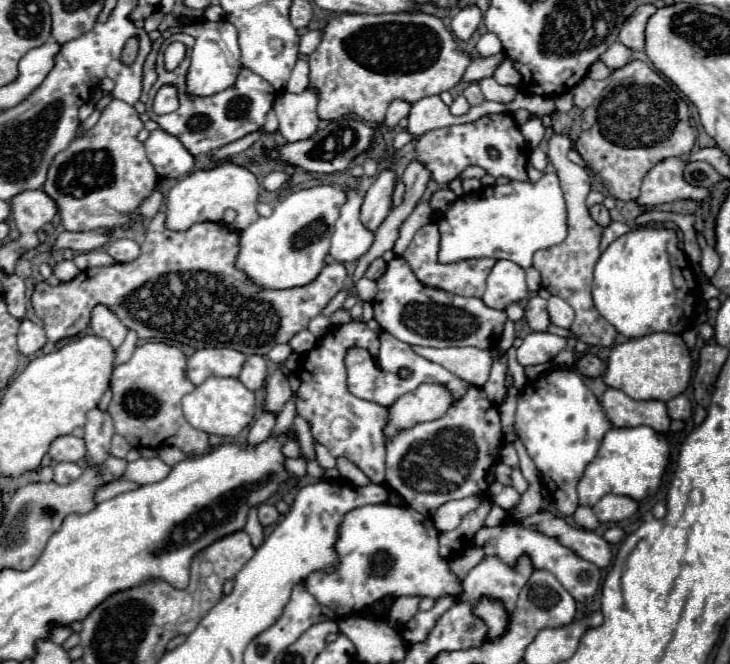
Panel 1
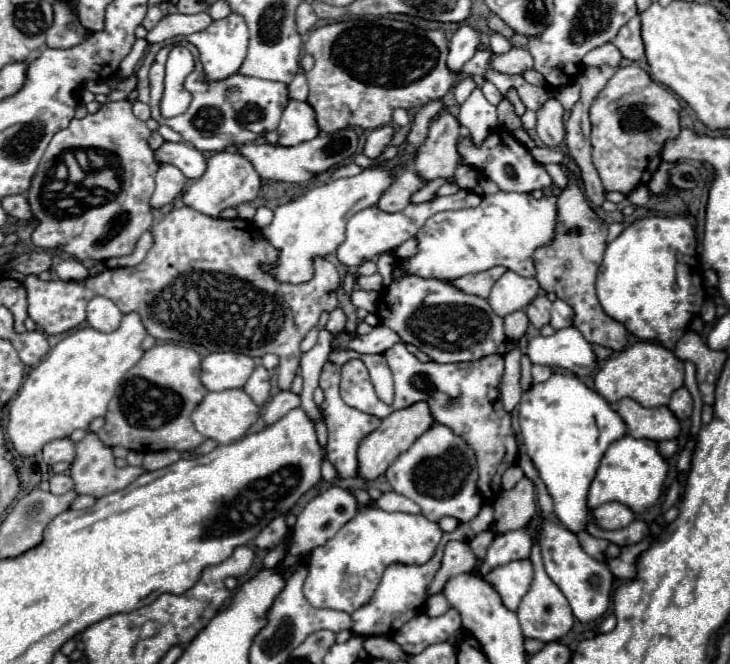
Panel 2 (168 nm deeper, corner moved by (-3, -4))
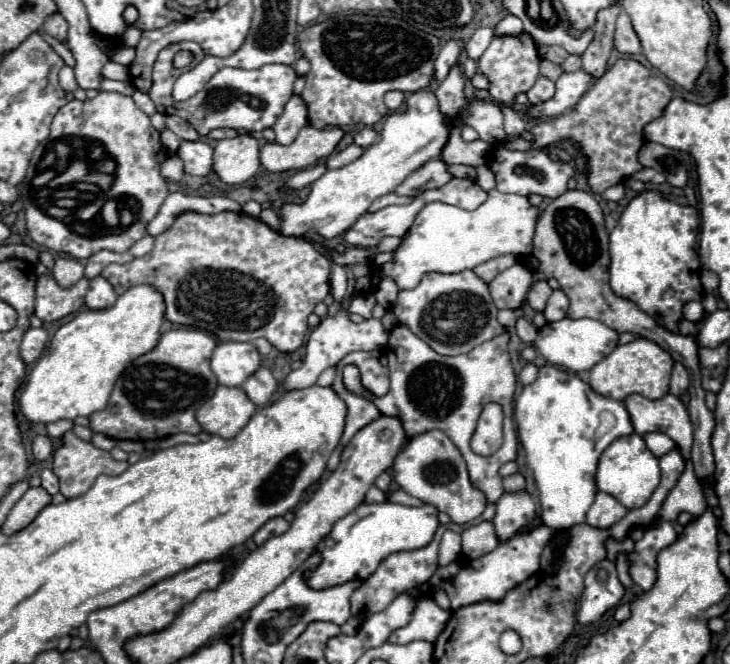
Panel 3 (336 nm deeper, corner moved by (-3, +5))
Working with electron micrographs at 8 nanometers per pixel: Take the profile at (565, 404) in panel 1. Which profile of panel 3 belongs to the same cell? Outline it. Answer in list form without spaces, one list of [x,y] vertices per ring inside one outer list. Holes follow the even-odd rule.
[[[543,366],[539,368],[537,380],[525,386],[515,400],[515,420],[517,420],[518,441],[523,446],[527,456],[527,466],[533,471],[535,484],[539,490],[541,524],[553,530],[567,530],[573,524],[585,522],[585,514],[597,494],[595,472],[597,472],[597,462],[601,452],[613,440],[633,432],[631,418],[629,418],[629,412],[625,410],[625,404],[593,392],[591,386],[573,372],[567,372],[559,366]]]

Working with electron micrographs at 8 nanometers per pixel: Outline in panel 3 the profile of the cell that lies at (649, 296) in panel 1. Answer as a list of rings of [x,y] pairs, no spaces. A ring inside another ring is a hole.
[[[645,190],[637,194],[627,208],[623,210],[617,226],[611,232],[611,288],[617,296],[633,300],[643,312],[653,316],[661,326],[677,332],[677,324],[683,318],[683,304],[689,300],[701,300],[703,288],[699,282],[699,266],[695,242],[699,234],[699,212],[693,206],[679,206],[671,200],[665,200],[657,190]]]

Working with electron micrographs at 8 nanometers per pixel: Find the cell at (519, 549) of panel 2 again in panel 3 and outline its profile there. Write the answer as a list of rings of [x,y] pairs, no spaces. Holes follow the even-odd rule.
[[[525,490],[505,492],[497,502],[497,514],[493,518],[499,540],[505,542],[523,528],[527,528],[533,520],[529,516],[535,514],[537,514],[537,504],[531,500],[529,492]]]

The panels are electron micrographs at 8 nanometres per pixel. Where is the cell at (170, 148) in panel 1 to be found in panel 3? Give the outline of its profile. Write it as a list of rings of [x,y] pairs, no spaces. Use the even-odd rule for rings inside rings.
[[[205,140],[181,142],[177,156],[183,160],[187,174],[207,176],[213,168],[213,148]]]

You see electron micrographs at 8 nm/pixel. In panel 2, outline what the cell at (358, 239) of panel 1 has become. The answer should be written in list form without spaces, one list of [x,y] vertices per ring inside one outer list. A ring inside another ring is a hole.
[[[459,189],[455,195],[449,197],[437,197],[431,203],[421,203],[421,205],[407,205],[403,211],[397,213],[385,213],[379,211],[377,207],[369,207],[363,209],[359,213],[355,213],[349,223],[347,223],[347,235],[345,241],[337,247],[335,255],[337,259],[347,265],[347,267],[359,267],[361,263],[375,259],[381,253],[389,253],[393,249],[397,249],[403,241],[407,241],[409,237],[415,237],[415,233],[425,225],[425,221],[429,217],[433,217],[439,211],[449,211],[449,209],[465,209],[465,207],[477,207],[481,203],[481,197],[473,191],[465,191]]]

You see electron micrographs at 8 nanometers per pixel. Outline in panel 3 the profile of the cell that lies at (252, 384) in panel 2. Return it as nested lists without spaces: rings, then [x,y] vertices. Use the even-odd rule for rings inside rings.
[[[259,368],[253,376],[249,376],[243,382],[241,388],[245,390],[245,394],[249,396],[249,400],[253,404],[265,406],[271,400],[273,392],[277,390],[277,380],[273,378],[273,374],[267,368]]]

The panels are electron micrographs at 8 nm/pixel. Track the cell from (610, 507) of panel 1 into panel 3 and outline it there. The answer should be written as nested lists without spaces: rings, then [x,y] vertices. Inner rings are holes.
[[[597,492],[595,502],[587,512],[587,524],[595,528],[609,528],[617,524],[627,514],[627,508],[621,506],[611,494]]]

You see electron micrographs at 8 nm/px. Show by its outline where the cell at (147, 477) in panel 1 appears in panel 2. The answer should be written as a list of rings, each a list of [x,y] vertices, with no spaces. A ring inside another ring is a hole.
[[[89,431],[85,439],[77,443],[77,457],[71,463],[69,473],[75,481],[75,491],[79,495],[103,497],[107,493],[113,493],[115,489],[125,489],[127,485],[131,485],[131,481],[135,481],[135,477],[139,477],[139,473],[147,473],[147,471],[143,467],[125,467],[125,469],[115,467],[115,457],[111,453],[111,447],[103,445],[103,441],[99,441],[99,435]]]

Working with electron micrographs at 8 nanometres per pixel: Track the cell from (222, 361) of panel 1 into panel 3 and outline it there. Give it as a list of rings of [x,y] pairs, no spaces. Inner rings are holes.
[[[221,342],[211,356],[211,368],[223,386],[241,386],[259,366],[261,354],[251,342]]]

